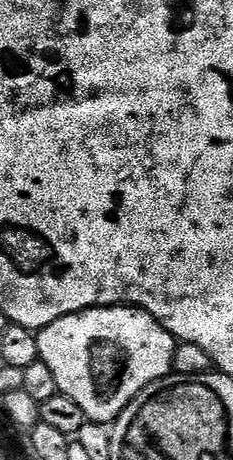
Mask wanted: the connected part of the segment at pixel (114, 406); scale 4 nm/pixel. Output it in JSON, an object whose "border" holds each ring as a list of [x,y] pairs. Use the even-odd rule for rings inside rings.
{"border":[[[124,305],[92,307],[89,311],[59,317],[59,321],[36,332],[36,336],[39,341],[40,362],[51,369],[58,392],[71,397],[71,401],[75,401],[75,405],[83,409],[88,422],[106,425],[112,424],[121,416],[123,409],[127,409],[130,401],[143,389],[147,389],[147,385],[171,374],[178,344],[178,340],[155,317],[138,307]]]}

